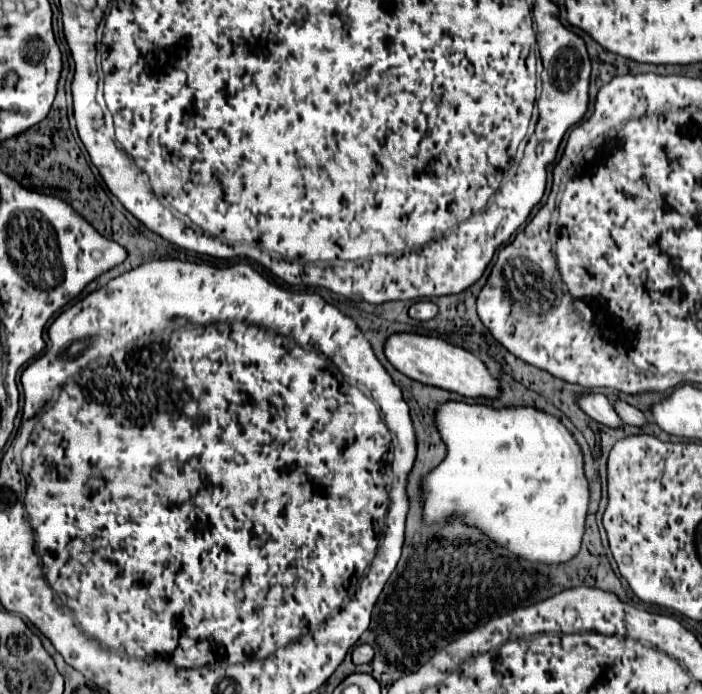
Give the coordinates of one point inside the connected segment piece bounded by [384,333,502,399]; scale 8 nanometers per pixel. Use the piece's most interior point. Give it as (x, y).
(431, 361)

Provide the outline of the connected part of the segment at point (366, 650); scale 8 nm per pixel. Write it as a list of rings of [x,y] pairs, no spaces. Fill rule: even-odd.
[[[358,645],[354,651],[352,651],[352,661],[356,665],[360,663],[370,663],[374,657],[374,649],[370,645]]]

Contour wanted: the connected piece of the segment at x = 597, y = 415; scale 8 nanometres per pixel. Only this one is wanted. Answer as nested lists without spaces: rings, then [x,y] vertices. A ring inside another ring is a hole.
[[[582,395],[578,397],[578,403],[582,407],[582,411],[586,411],[594,421],[610,427],[610,429],[622,429],[624,423],[620,419],[620,415],[616,413],[612,401],[606,395]]]

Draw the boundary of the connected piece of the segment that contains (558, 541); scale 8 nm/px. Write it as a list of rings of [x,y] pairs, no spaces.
[[[444,403],[436,413],[436,427],[448,445],[446,459],[426,477],[422,493],[426,497],[424,503],[424,523],[446,523],[452,513],[464,513],[464,519],[468,525],[478,527],[482,533],[492,537],[498,545],[506,547],[516,557],[524,557],[530,561],[542,561],[542,563],[562,563],[572,559],[580,551],[582,535],[584,535],[584,521],[588,513],[588,481],[584,477],[584,459],[578,443],[568,433],[568,429],[552,415],[546,415],[544,411],[538,411],[534,407],[506,407],[506,409],[492,409],[486,405],[466,405],[466,403]]]

